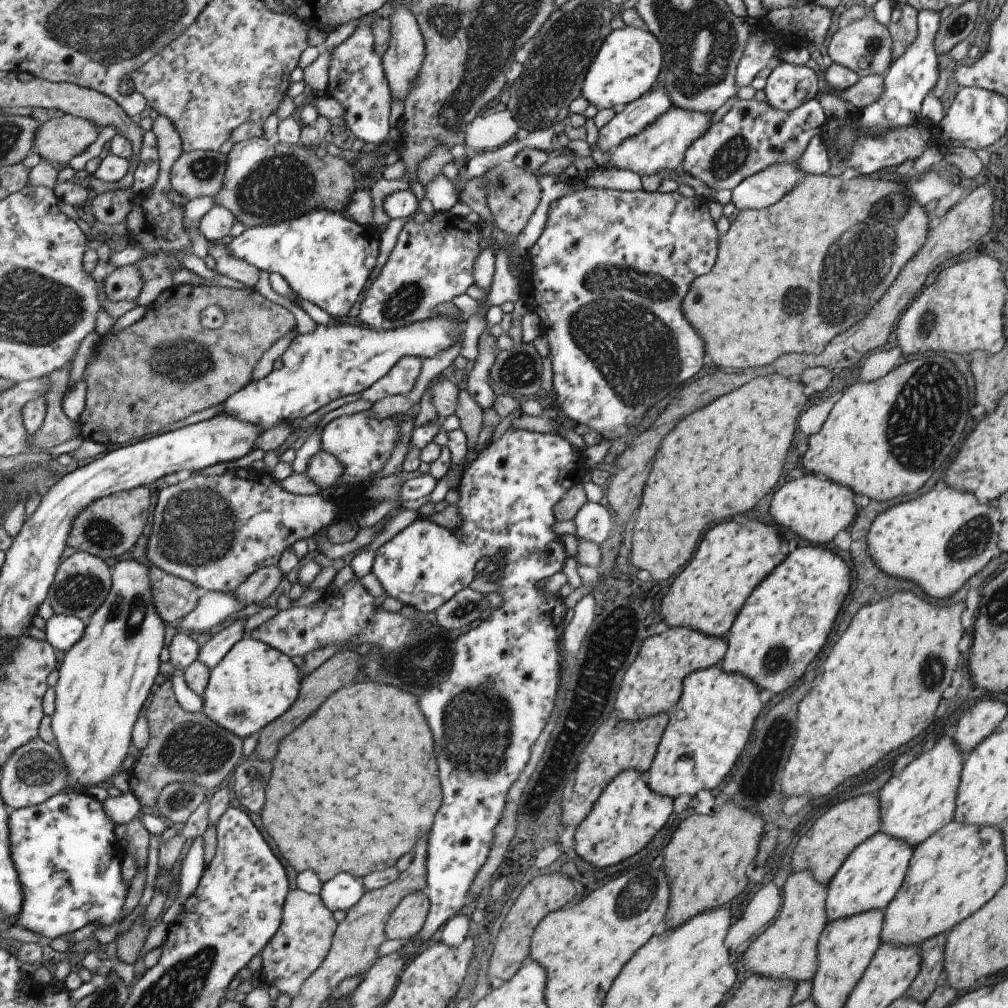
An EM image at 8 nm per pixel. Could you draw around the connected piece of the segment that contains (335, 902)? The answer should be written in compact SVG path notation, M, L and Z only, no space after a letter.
M337 874L331 880L324 882L317 896L327 907L327 910L349 910L365 892L363 885L357 878L349 874Z

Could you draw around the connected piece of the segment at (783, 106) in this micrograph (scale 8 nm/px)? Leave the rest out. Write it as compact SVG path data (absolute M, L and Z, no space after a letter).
M781 63L771 69L764 87L765 102L778 111L792 111L814 98L817 78L803 65Z

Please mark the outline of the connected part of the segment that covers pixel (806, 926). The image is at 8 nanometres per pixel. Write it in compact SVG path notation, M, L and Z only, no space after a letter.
M811 868L791 871L785 880L782 906L775 919L764 932L757 934L747 950L741 954L741 964L745 970L769 980L783 978L793 980L796 984L811 979L817 968L817 942L827 923L825 898L827 884L815 882Z

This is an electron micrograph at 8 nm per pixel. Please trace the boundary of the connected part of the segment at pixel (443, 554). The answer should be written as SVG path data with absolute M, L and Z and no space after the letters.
M507 428L505 432L495 441L490 439L486 442L484 448L482 448L476 454L476 458L473 459L467 469L463 469L461 472L461 478L459 478L459 485L457 486L457 502L455 502L455 510L457 510L457 516L459 516L459 522L455 530L449 530L445 526L439 526L430 522L425 517L418 517L411 522L409 526L403 528L399 533L395 534L391 540L387 540L380 549L377 549L373 558L373 564L371 573L375 576L375 579L388 597L399 600L401 604L412 606L419 614L429 613L436 610L443 602L447 602L453 594L459 592L463 588L468 587L474 577L474 565L480 560L484 559L488 564L491 559L495 559L490 564L496 566L495 571L499 571L497 580L497 590L495 592L501 596L501 601L494 610L491 610L490 616L482 620L475 628L468 629L459 634L459 638L455 640L455 656L453 656L453 670L451 674L447 676L447 680L443 684L439 684L437 688L431 688L427 690L421 698L419 698L419 706L421 706L421 712L431 728L431 734L433 734L433 742L435 742L435 756L437 756L437 774L439 774L439 782L441 782L441 800L442 803L435 813L431 828L426 833L426 888L424 890L426 897L429 901L427 916L421 928L416 932L416 935L409 939L406 944L400 947L400 956L409 957L409 961L415 954L415 948L421 944L425 944L427 939L441 926L449 917L459 913L459 909L463 906L466 898L467 889L475 876L477 869L483 864L487 853L490 853L491 847L491 832L497 822L501 810L503 810L503 804L505 804L506 794L511 787L512 783L517 780L519 773L524 768L525 763L530 756L530 748L534 744L534 741L539 736L543 729L548 717L550 716L556 691L559 686L560 680L560 668L559 665L559 643L562 638L563 632L563 617L565 615L565 603L563 598L560 598L557 593L551 593L543 595L544 588L539 583L539 580L548 578L551 575L560 572L563 568L564 561L566 560L565 549L561 542L559 534L552 531L551 526L557 522L553 518L553 504L557 500L561 500L561 496L573 486L581 481L585 474L586 459L583 452L578 448L571 445L567 439L561 436L558 432L555 433L537 433L527 431L523 429Z

